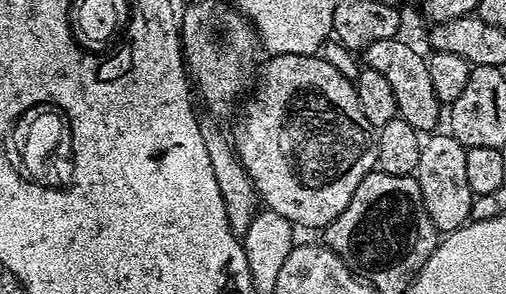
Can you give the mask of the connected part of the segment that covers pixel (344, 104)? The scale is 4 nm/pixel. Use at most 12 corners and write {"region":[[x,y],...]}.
{"region":[[259,74],[235,150],[267,208],[323,231],[377,168],[354,81]]}

